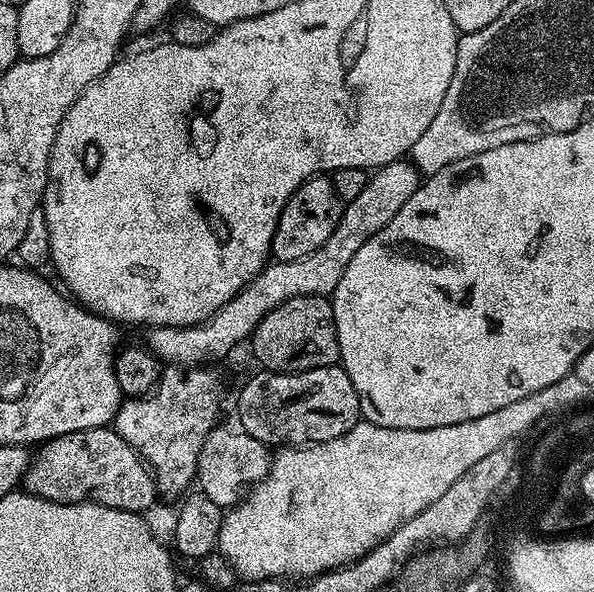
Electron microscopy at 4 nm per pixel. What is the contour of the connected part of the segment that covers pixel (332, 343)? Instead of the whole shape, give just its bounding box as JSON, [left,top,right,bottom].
[253,296,340,372]

